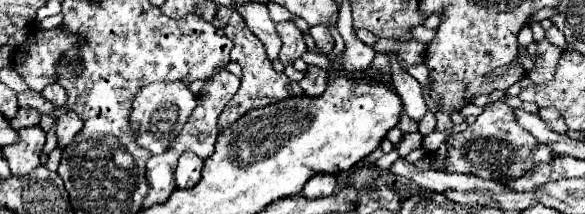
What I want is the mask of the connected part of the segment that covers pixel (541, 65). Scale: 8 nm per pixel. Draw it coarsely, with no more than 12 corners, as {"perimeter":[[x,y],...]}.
{"perimeter":[[542,39],[534,67],[526,73],[534,83],[552,81],[560,47]]}

